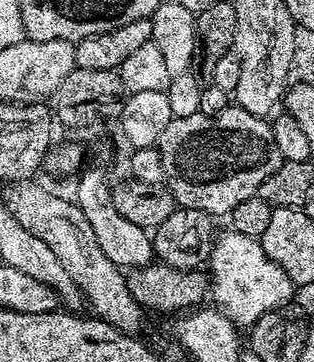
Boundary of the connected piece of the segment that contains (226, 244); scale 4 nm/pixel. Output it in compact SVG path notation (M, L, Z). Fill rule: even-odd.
M233 228L219 233L214 239L208 259L208 277L212 298L239 328L249 328L254 325L264 312L272 312L276 308L287 305L296 293L292 280L288 280L288 272L276 264L276 260L268 260L261 241L252 236L242 235Z

